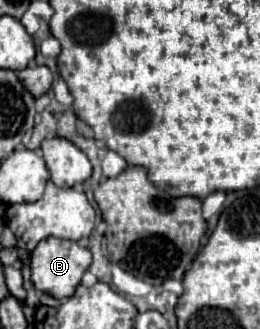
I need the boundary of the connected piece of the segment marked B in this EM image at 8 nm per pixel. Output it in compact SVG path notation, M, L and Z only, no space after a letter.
M45 238L37 244L37 248L31 252L31 280L37 290L51 294L53 298L71 298L75 294L75 288L81 282L83 272L91 264L91 252L89 248L79 246L73 240L63 238Z

